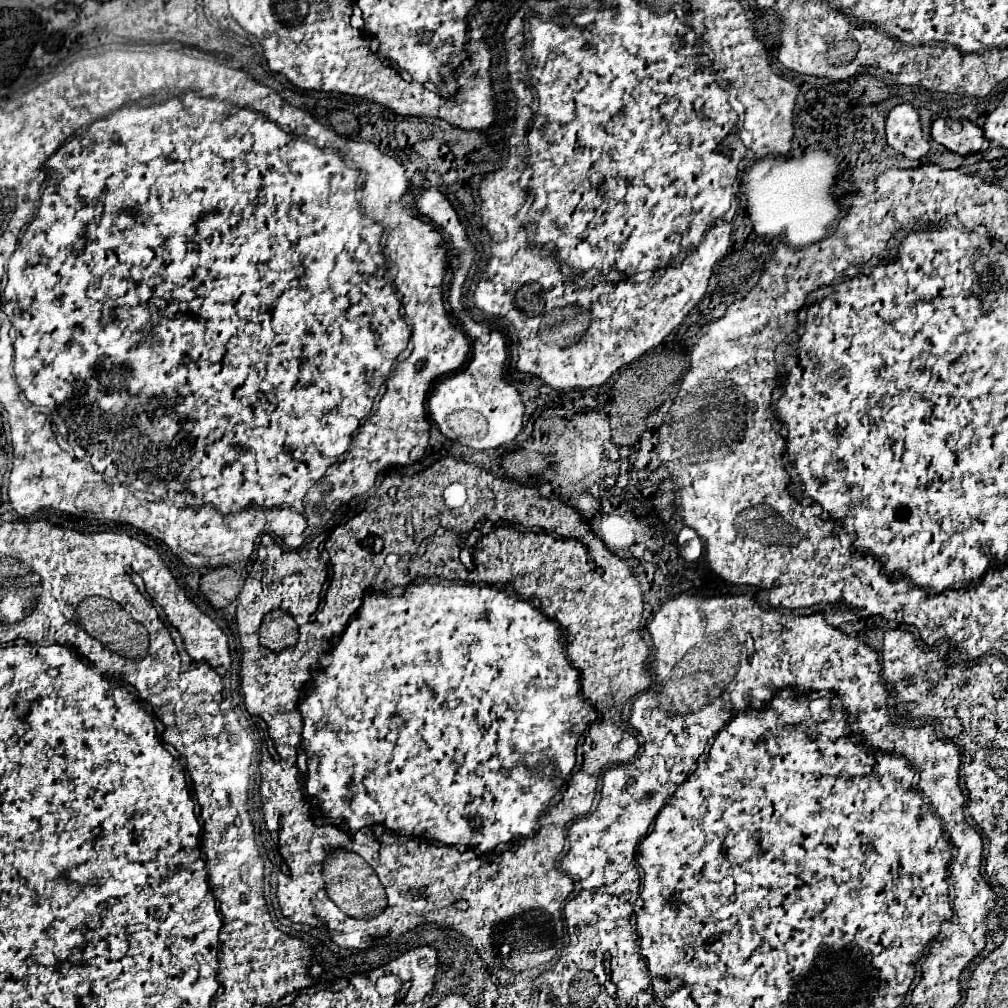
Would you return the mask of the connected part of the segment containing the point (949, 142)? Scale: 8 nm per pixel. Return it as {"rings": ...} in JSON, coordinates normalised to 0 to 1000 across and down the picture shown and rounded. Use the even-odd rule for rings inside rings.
{"rings":[[[928,118],[924,124],[924,136],[951,154],[971,152],[981,146],[981,140],[975,136],[975,128],[959,118]]]}

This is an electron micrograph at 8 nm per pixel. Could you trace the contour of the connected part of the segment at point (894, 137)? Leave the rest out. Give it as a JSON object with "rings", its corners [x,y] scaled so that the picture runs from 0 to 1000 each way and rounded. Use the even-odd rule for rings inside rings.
{"rings":[[[888,104],[878,116],[880,144],[900,158],[914,158],[922,150],[912,124],[912,112],[904,104]]]}

